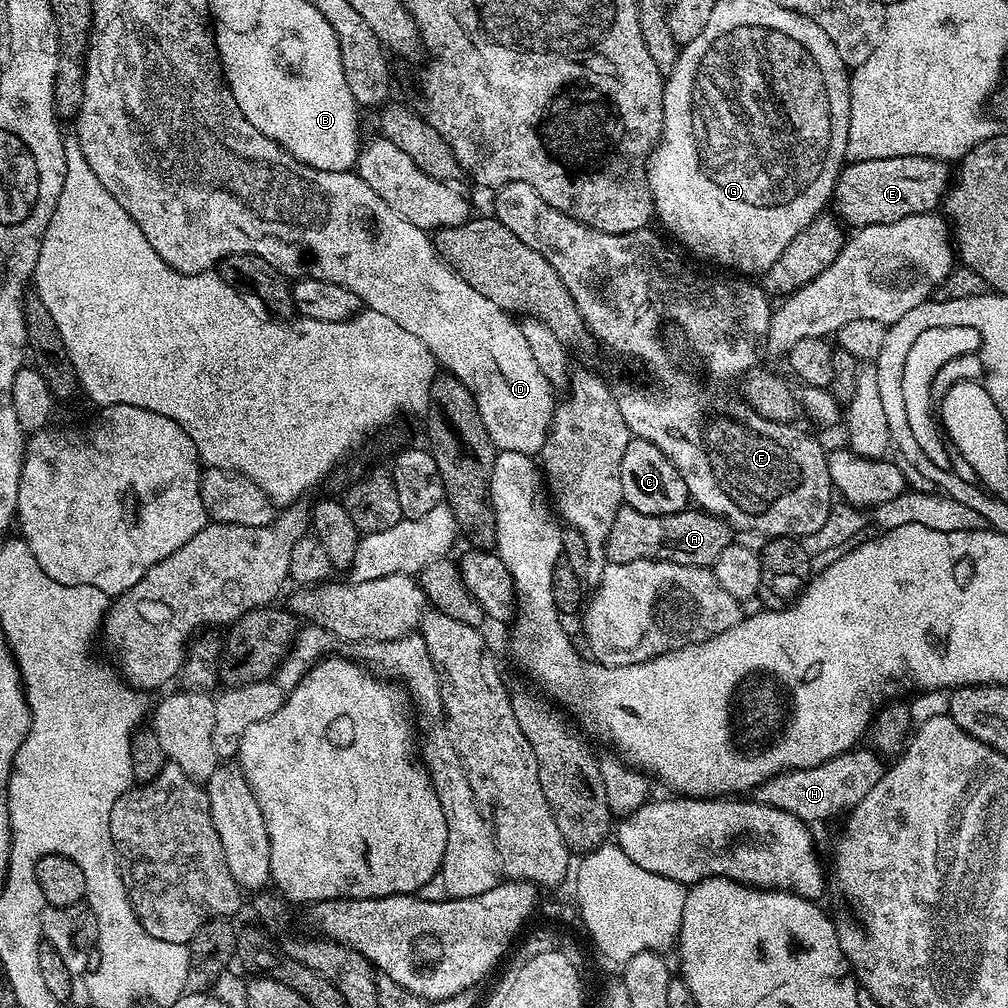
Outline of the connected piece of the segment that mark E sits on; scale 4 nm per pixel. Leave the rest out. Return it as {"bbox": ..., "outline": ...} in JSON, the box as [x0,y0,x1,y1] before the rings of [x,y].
{"bbox":[830,156,950,229],"outline":[[[929,156],[853,160],[840,169],[830,204],[833,209],[836,207],[835,215],[845,225],[852,224],[853,229],[898,222],[923,212],[936,212],[950,187],[948,168],[945,161]]]}

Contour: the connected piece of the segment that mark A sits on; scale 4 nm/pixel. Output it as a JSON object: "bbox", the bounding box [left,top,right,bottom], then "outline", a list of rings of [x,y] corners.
{"bbox":[604,506,733,568],"outline":[[[621,506],[614,518],[614,526],[610,526],[610,534],[606,538],[604,559],[608,564],[661,560],[682,566],[693,564],[695,568],[708,568],[715,565],[722,550],[726,550],[726,546],[733,543],[733,533],[731,524],[703,510],[685,510],[678,514],[651,516]]]}

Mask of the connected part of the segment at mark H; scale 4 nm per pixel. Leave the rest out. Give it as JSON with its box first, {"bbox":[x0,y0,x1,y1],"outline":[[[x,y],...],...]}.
{"bbox":[755,746,886,822],"outline":[[[860,746],[851,752],[844,752],[818,766],[787,769],[755,789],[755,799],[805,822],[828,820],[831,816],[843,817],[856,808],[858,802],[870,794],[870,790],[874,790],[886,771],[885,765],[880,765],[881,757],[875,751],[866,752],[863,748]]]}

